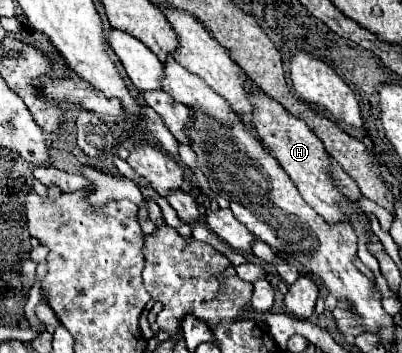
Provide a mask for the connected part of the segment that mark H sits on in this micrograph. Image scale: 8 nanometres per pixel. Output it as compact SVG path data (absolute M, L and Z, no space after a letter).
M245 80L245 92L249 96L249 102L253 104L251 124L253 124L253 130L257 132L257 138L263 142L263 146L273 154L273 158L281 164L281 168L295 182L303 200L317 214L321 214L327 222L347 220L345 214L341 214L341 210L337 206L337 202L341 202L343 196L331 184L331 178L327 174L327 166L329 166L331 156L325 152L323 142L309 130L309 126L303 120L297 120L281 104L277 104L273 98L265 96L251 80Z

